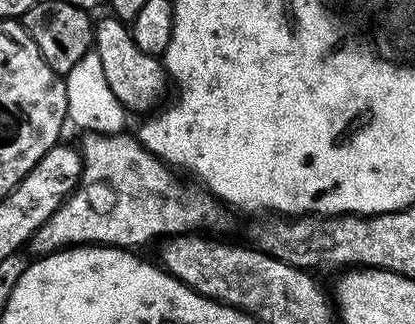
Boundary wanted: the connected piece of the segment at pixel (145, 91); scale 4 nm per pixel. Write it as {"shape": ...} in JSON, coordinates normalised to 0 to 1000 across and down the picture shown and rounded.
{"shape":[[[280,49],[260,52],[236,52],[224,83],[224,136],[248,198],[251,244],[304,343],[349,352],[395,309],[398,275],[410,275],[412,244],[398,225],[386,176],[369,176],[328,142],[318,90],[299,65]]]}

